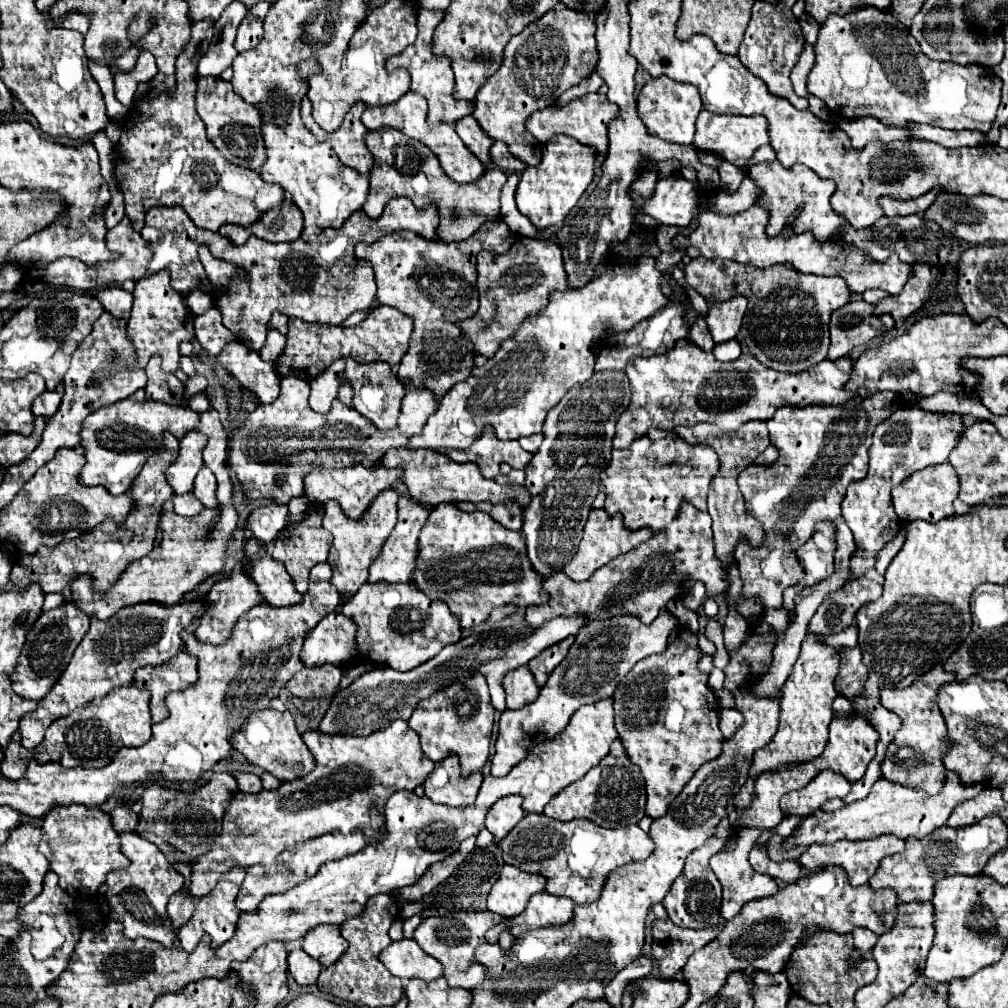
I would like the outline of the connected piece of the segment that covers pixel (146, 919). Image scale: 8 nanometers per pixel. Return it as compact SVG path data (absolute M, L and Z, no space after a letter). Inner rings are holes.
M134 832L120 834L120 838L122 852L126 858L130 858L132 864L126 870L112 870L112 874L108 874L98 894L100 912L106 920L124 924L126 938L148 938L160 942L164 948L176 948L176 930L166 912L166 906L170 896L182 890L182 874L168 864L164 854L152 842L140 838Z

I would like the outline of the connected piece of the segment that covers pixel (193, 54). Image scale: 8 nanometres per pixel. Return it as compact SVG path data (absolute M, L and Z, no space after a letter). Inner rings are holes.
M200 20L192 24L192 42L188 42L188 46L184 48L184 54L180 56L180 62L176 62L174 94L160 94L160 98L152 102L134 104L122 124L122 136L114 148L114 176L124 194L126 216L130 218L132 228L138 232L142 230L144 214L150 208L160 206L160 204L182 206L184 212L192 218L192 222L198 228L216 232L224 224L236 224L236 226L246 228L258 222L270 208L280 206L286 200L284 188L280 188L278 184L264 182L260 174L254 170L234 166L206 138L204 122L198 118L198 112L194 106L194 92L196 92L196 66L200 58L204 56L204 52L208 50L208 42L212 40L212 26L214 22L208 22L208 20Z

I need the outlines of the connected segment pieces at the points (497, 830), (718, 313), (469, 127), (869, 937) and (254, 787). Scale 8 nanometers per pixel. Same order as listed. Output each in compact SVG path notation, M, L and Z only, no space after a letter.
M508 796L508 798L502 798L500 802L496 802L496 806L492 806L486 816L486 828L494 836L492 844L500 844L506 838L506 834L522 818L524 818L524 812L520 810L520 798Z
M736 296L726 304L716 304L706 316L706 324L714 342L720 344L724 340L732 340L742 326L744 314L746 314L746 298L742 296Z
M466 116L460 122L456 122L456 132L464 140L464 144L484 162L484 166L494 166L490 158L490 146L494 144L494 140L488 134L484 134L474 116Z
M854 928L852 938L854 938L854 944L856 944L856 946L862 946L862 954L866 954L866 956L870 954L872 946L874 946L876 940L878 940L878 936L876 936L872 930L868 930L868 928Z
M234 774L234 778L238 778L240 788L242 788L244 792L256 794L258 790L262 790L262 782L260 782L260 778L254 776L254 774Z

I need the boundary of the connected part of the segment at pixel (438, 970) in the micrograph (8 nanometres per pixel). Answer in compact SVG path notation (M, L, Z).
M404 938L400 942L392 942L386 950L382 950L380 960L394 976L402 980L420 978L424 982L432 982L444 976L442 964L426 954L414 940Z

